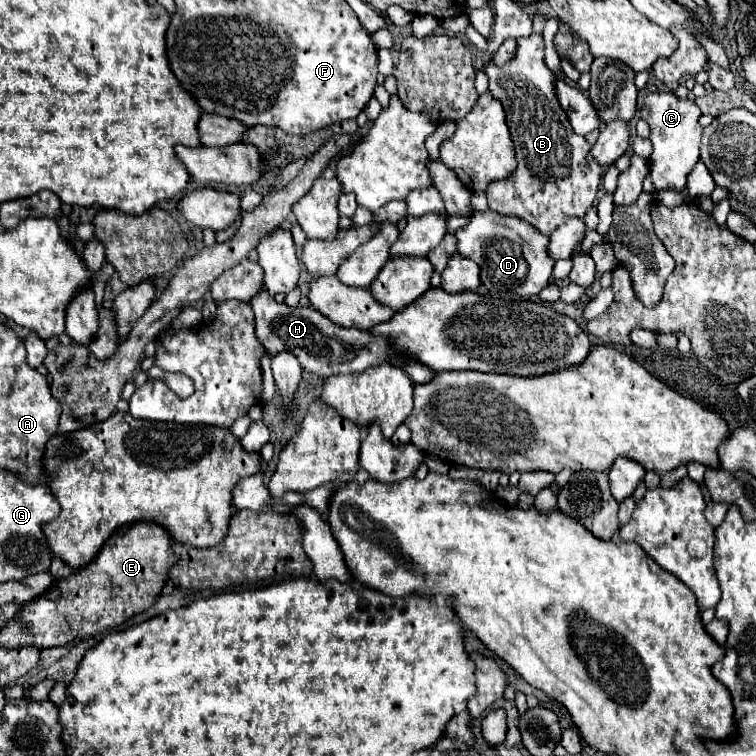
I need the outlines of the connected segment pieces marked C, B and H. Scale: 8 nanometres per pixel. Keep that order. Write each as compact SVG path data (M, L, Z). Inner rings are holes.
M656 92L644 98L642 120L650 124L650 140L652 140L652 156L650 156L650 176L656 190L684 190L686 178L694 164L700 160L700 138L702 126L698 124L700 108L688 100L678 98L672 92Z
M542 34L518 40L518 52L510 64L496 66L490 60L484 72L490 82L490 94L504 106L518 160L518 168L508 178L489 185L488 206L502 216L520 218L550 236L568 218L582 218L594 204L600 184L600 164L586 160L592 146L570 128L568 116L558 104L554 74L544 64Z
M266 290L258 292L250 306L256 316L254 332L270 358L284 350L292 352L306 372L320 378L362 372L366 368L380 366L382 362L390 362L390 348L386 348L386 340L382 340L382 336L374 336L358 328L336 326L314 308L288 308L284 302L276 302Z

